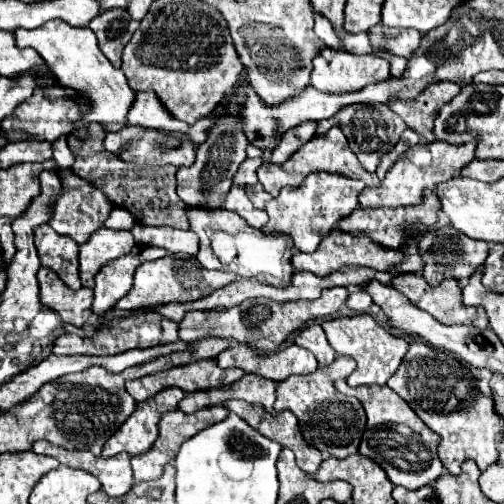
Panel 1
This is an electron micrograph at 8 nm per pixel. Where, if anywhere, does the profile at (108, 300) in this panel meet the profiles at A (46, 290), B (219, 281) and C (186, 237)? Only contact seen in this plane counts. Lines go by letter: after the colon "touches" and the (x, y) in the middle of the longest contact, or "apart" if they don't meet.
A: touches (92, 303)
B: touches (134, 274)
C: touches (153, 246)

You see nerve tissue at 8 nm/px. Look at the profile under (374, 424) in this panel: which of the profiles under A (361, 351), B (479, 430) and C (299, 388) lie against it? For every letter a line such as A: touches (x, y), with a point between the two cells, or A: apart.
A: touches (364, 384)
B: touches (421, 420)
C: touches (359, 402)

